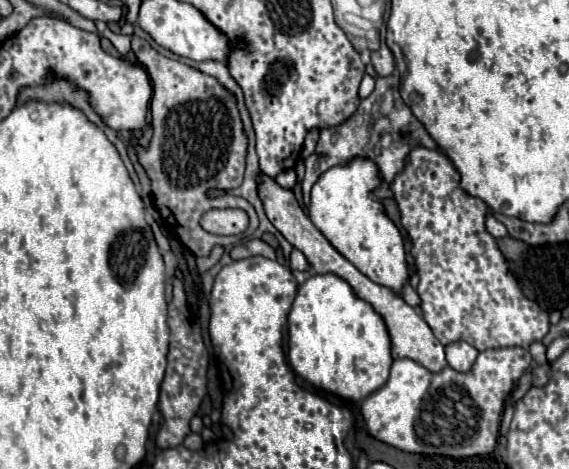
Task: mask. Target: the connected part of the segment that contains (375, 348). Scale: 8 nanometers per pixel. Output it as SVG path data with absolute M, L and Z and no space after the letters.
M324 273L308 277L296 293L292 311L288 315L288 361L292 369L312 385L350 401L362 401L388 381L394 359L384 319L372 309L370 303L356 297L354 289L342 277L334 273Z

